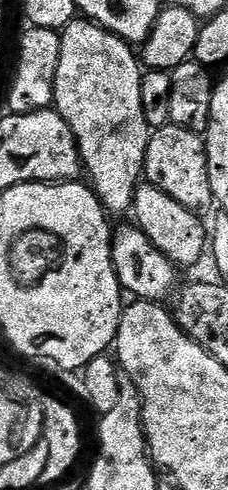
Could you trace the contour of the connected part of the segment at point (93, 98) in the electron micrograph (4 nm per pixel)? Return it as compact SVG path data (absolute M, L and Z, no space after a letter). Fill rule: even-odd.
M82 16L61 31L61 56L55 77L54 109L69 124L83 157L83 168L108 215L123 214L135 205L135 189L144 177L143 165L152 129L141 108L144 71L130 45L113 32Z

